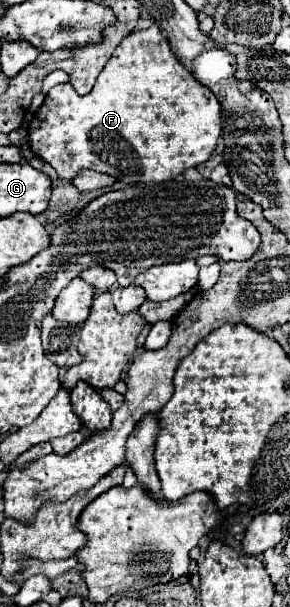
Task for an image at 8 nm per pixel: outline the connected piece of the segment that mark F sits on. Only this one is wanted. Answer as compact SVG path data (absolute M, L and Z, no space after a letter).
M156 23L148 29L132 31L116 47L114 55L98 75L92 93L86 97L80 97L70 83L52 87L28 127L32 153L50 163L58 177L72 181L80 169L92 169L112 175L128 185L162 183L208 161L216 149L220 133L222 117L216 95L198 83L194 75L178 61L178 57L170 51L168 37Z

